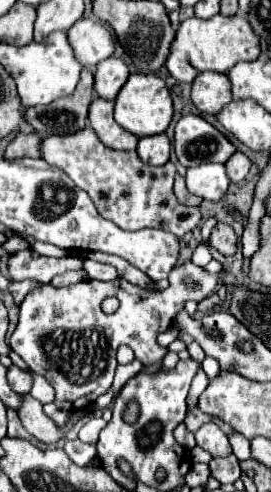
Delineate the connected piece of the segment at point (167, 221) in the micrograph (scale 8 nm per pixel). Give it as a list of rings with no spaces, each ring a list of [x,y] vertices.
[[[91,127],[73,135],[51,135],[43,139],[41,159],[63,169],[79,189],[89,193],[101,217],[113,221],[121,229],[137,231],[141,227],[155,227],[181,237],[201,223],[199,207],[185,207],[173,195],[175,165],[171,161],[163,167],[149,167],[135,151],[115,151],[105,147]]]

